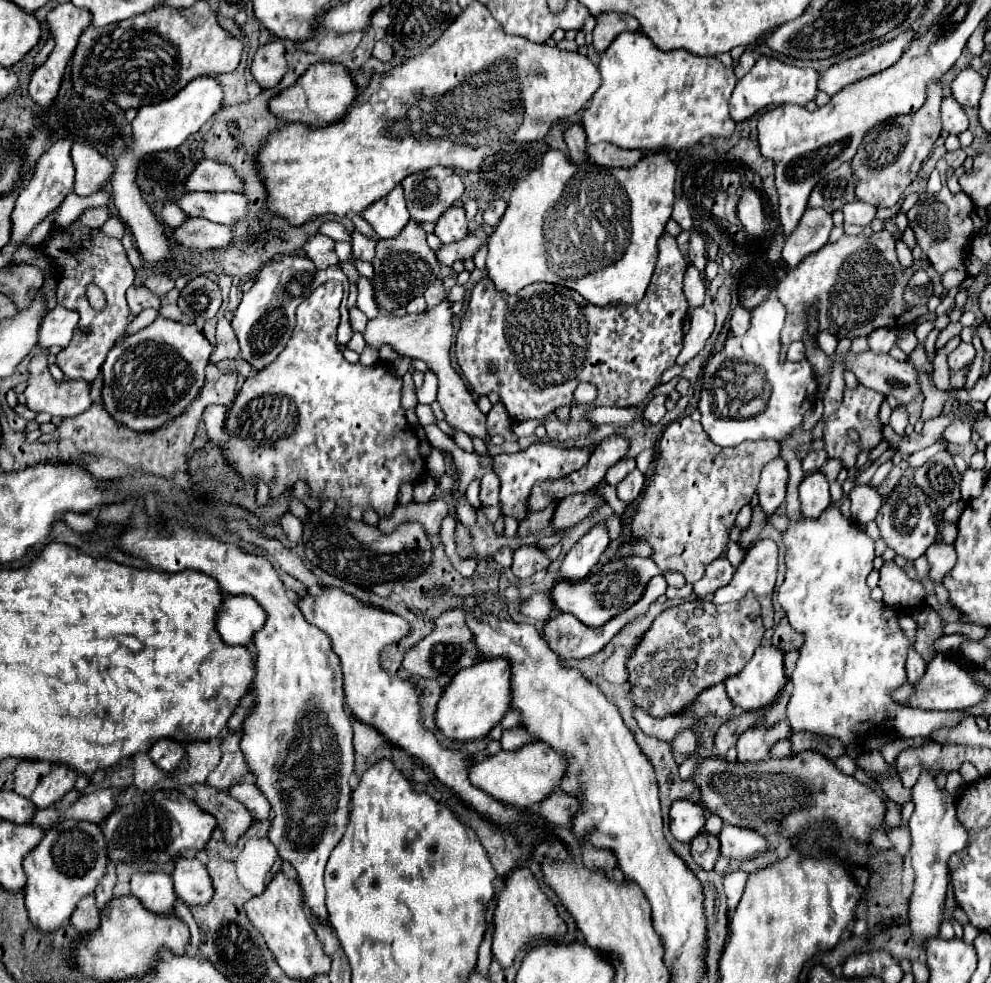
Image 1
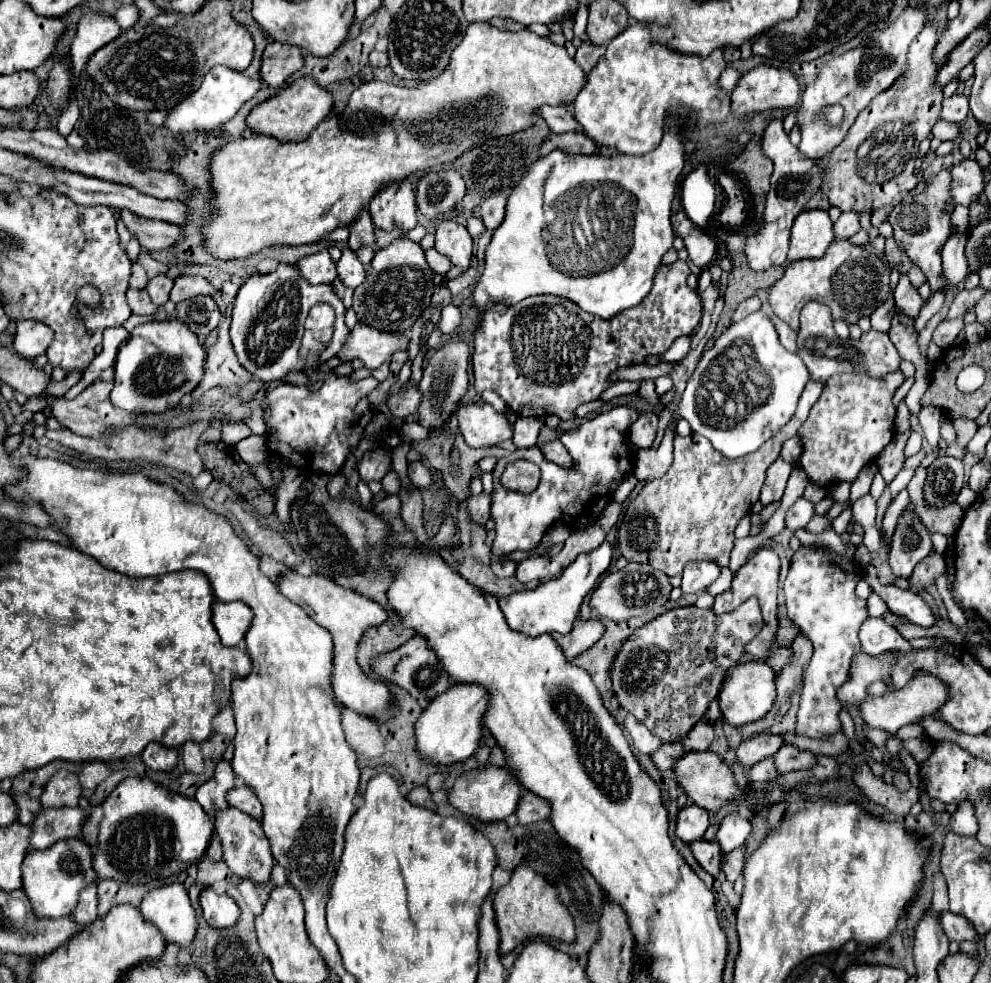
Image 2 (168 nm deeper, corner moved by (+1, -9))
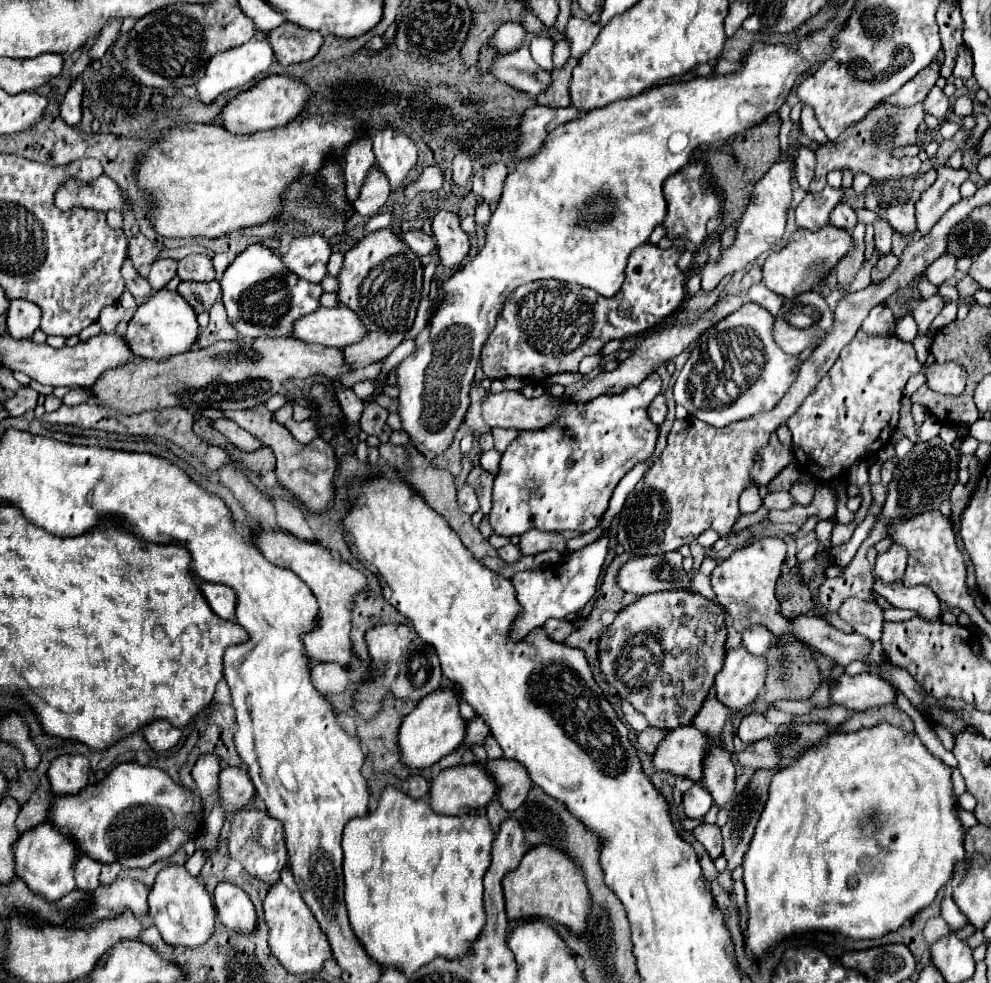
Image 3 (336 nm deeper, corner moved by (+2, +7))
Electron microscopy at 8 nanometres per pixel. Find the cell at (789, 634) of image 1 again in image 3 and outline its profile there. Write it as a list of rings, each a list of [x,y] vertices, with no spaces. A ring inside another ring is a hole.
[[[794,568],[788,572],[782,572],[782,576],[776,584],[776,598],[780,600],[782,616],[788,620],[808,614],[812,610],[812,594],[810,594],[808,586],[804,586],[798,580]]]

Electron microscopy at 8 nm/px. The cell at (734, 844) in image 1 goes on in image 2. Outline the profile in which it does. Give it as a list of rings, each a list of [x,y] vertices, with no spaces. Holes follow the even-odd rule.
[[[731,812],[723,822],[717,832],[717,842],[721,844],[723,852],[731,852],[733,848],[739,848],[747,844],[751,836],[751,822],[743,818],[739,812]]]

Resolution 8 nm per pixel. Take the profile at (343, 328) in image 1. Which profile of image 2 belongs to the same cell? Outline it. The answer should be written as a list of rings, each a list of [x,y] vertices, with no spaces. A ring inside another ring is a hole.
[[[279,264],[269,274],[255,274],[245,280],[245,284],[239,288],[235,302],[233,302],[233,314],[231,314],[231,342],[235,348],[235,354],[243,368],[247,368],[253,376],[257,376],[263,382],[283,380],[291,370],[303,372],[305,364],[299,356],[301,350],[301,338],[303,338],[303,324],[311,310],[311,306],[327,302],[335,310],[335,324],[333,324],[333,336],[329,340],[329,346],[323,348],[321,360],[327,362],[337,354],[337,348],[341,348],[341,342],[345,342],[345,336],[349,334],[349,328],[343,324],[343,312],[345,306],[333,292],[329,284],[313,286],[309,284],[295,266]]]

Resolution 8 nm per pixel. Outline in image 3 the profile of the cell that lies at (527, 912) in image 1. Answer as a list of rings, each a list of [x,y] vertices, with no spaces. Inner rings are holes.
[[[550,846],[530,848],[524,854],[520,866],[504,876],[502,888],[508,920],[518,920],[524,916],[542,916],[568,926],[570,932],[576,936],[580,936],[586,930],[590,894],[580,868],[564,852]]]

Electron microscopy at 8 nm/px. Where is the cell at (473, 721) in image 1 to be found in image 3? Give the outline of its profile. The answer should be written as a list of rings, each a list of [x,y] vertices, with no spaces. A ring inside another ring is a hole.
[[[442,688],[432,692],[432,696],[426,696],[416,704],[416,708],[402,720],[400,726],[400,748],[402,748],[402,760],[406,766],[412,768],[426,768],[436,764],[440,758],[454,752],[464,742],[464,724],[466,720],[460,716],[458,710],[460,696],[454,688]]]

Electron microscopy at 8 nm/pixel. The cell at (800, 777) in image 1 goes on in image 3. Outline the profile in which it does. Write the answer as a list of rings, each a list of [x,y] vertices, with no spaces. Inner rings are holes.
[[[692,724],[668,732],[654,754],[656,770],[702,782],[702,768],[708,756],[706,736]]]

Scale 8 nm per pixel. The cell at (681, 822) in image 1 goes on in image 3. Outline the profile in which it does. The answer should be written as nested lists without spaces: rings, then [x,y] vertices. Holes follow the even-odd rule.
[[[694,784],[690,790],[686,790],[684,792],[684,796],[682,796],[682,806],[684,806],[684,814],[688,816],[688,818],[702,818],[708,810],[710,810],[710,806],[712,806],[712,794],[706,790],[706,788],[702,788],[700,784]]]

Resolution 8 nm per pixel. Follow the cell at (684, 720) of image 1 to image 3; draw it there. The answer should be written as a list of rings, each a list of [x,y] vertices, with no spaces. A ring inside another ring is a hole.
[[[622,702],[622,712],[624,712],[624,720],[636,730],[636,732],[644,732],[644,728],[650,728],[648,720],[644,720],[642,714],[638,714],[630,702]]]

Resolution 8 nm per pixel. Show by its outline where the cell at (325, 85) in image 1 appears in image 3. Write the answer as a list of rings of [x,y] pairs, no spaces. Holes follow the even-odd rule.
[[[294,76],[262,78],[250,90],[240,92],[236,98],[232,98],[232,102],[222,110],[222,126],[238,134],[250,134],[250,132],[272,130],[272,128],[284,126],[292,122],[296,116],[300,116],[310,96],[312,92],[308,92],[308,88],[304,88],[304,84],[300,84],[300,80]]]

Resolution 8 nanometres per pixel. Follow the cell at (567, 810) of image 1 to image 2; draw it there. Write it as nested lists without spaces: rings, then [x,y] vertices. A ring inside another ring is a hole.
[[[523,790],[519,804],[517,804],[517,810],[515,810],[515,816],[521,824],[545,820],[545,818],[549,818],[549,802],[541,800],[539,796],[535,796],[529,790]]]

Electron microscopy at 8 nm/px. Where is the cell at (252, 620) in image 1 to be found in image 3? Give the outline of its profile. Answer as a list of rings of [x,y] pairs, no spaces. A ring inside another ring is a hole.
[[[202,582],[200,584],[202,594],[206,596],[210,608],[224,620],[234,618],[234,606],[236,606],[236,594],[224,586],[224,584],[212,584],[212,582]]]

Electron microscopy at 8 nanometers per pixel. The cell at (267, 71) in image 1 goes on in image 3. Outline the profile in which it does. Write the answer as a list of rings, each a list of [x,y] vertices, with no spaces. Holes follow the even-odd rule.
[[[284,22],[272,32],[268,32],[268,42],[272,44],[276,60],[282,66],[288,66],[294,62],[306,62],[314,58],[322,44],[322,34],[298,28],[292,22]]]

